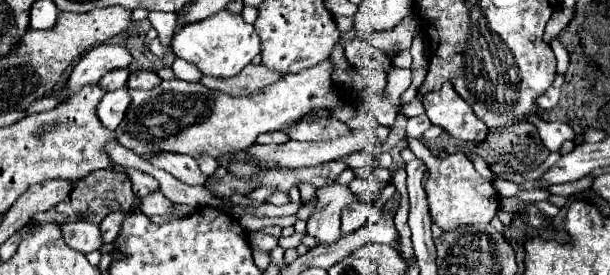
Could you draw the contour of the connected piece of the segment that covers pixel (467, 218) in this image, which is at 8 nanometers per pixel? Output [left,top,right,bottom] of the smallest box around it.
[408,140,500,230]

